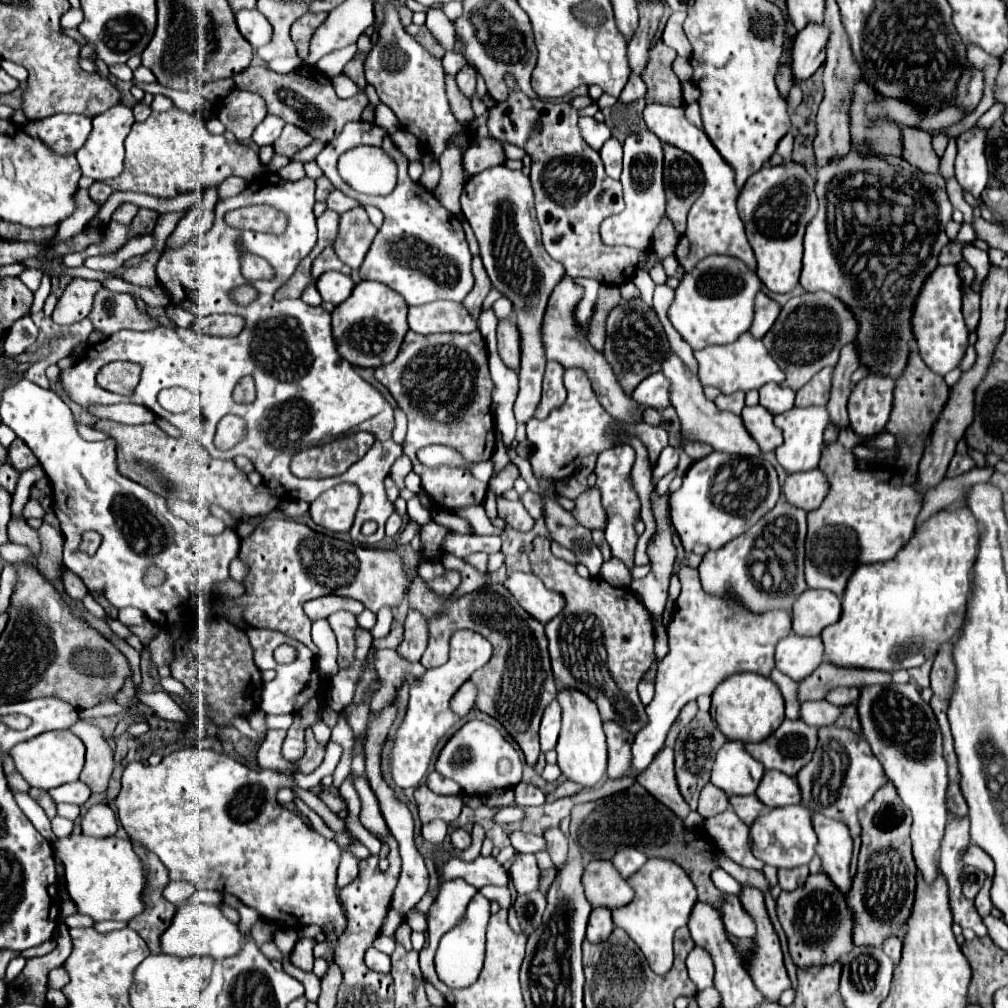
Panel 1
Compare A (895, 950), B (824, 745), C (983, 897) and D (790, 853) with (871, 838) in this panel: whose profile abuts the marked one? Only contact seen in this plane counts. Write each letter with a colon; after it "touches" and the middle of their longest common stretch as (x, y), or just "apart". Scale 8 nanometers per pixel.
A: touches (887, 938)
B: touches (865, 805)
C: apart
D: apart

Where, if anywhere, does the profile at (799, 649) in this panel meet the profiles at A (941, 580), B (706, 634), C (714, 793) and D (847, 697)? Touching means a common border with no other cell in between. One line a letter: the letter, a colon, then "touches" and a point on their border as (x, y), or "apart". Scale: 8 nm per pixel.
A: touches (823, 646)
B: touches (776, 644)
C: apart
D: apart

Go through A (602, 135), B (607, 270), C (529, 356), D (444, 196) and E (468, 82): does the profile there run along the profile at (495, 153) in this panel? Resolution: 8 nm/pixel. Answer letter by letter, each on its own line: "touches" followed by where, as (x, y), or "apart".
A: apart
B: touches (494, 138)
C: touches (486, 168)
D: touches (461, 161)
E: apart

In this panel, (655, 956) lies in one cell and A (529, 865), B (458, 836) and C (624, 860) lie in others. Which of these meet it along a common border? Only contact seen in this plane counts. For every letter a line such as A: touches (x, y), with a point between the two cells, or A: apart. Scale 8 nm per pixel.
A: apart
B: apart
C: touches (639, 869)

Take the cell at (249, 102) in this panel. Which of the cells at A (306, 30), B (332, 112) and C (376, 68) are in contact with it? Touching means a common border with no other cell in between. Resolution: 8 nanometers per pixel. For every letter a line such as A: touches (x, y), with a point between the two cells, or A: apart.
A: apart
B: touches (257, 94)
C: apart

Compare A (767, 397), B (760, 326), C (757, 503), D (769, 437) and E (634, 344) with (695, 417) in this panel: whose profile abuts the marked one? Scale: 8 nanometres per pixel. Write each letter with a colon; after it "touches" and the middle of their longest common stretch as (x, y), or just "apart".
A: apart
B: apart
C: touches (737, 454)
D: touches (750, 434)
E: touches (664, 360)

